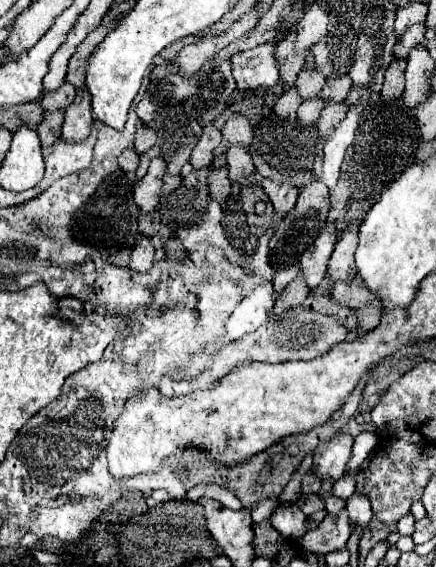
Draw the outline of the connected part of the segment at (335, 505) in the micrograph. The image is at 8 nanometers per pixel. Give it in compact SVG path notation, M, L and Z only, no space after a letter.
M324 494L322 498L324 498L324 502L326 502L326 512L328 512L330 516L338 516L338 514L344 510L344 506L346 506L346 502L342 502L340 498L334 498L334 496L330 496L330 494Z

